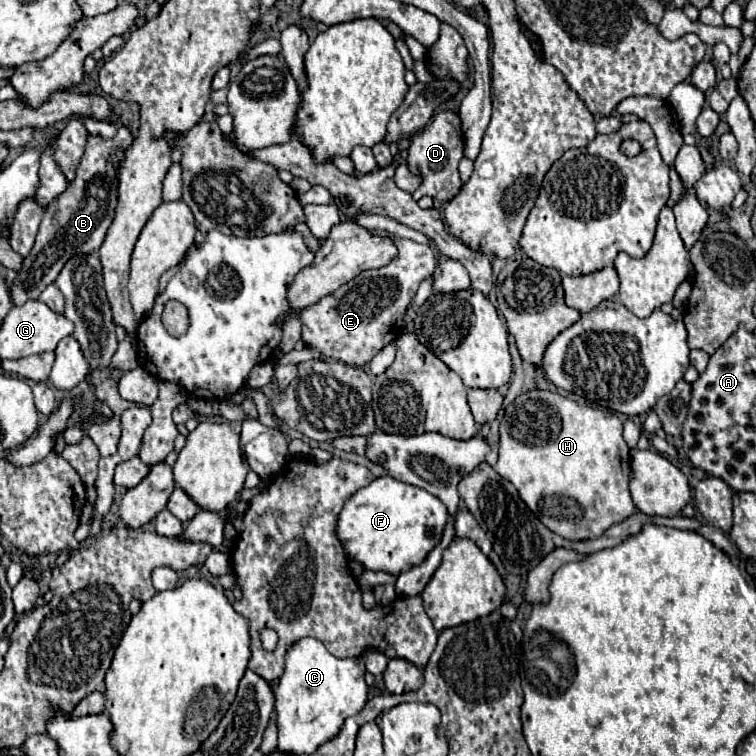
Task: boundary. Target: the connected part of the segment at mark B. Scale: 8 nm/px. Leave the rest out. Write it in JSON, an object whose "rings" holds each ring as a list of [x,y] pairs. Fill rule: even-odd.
{"rings":[[[118,129],[112,139],[104,139],[100,135],[88,137],[84,157],[80,159],[80,165],[76,169],[76,177],[68,183],[66,191],[56,197],[54,215],[44,215],[36,243],[30,255],[24,259],[22,271],[18,273],[16,281],[10,283],[14,305],[24,305],[30,299],[38,299],[38,295],[56,281],[60,269],[68,263],[68,259],[80,253],[96,253],[100,249],[116,215],[118,167],[120,161],[124,161],[124,153],[132,145],[132,141],[134,137],[130,129]]]}

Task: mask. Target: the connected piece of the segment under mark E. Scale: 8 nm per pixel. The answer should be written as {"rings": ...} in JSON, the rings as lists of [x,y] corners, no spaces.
{"rings":[[[370,229],[370,233],[392,239],[398,255],[380,269],[360,273],[348,285],[342,285],[338,291],[322,297],[300,313],[304,343],[316,347],[322,355],[352,367],[364,367],[370,363],[382,347],[392,343],[404,331],[402,317],[406,307],[414,299],[418,285],[436,269],[436,257],[430,245],[420,245],[382,229]]]}

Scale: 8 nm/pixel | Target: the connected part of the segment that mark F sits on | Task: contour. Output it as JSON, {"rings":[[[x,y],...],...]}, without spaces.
{"rings":[[[386,475],[374,479],[344,503],[338,515],[338,539],[346,553],[366,569],[400,575],[420,565],[438,545],[446,521],[448,511],[438,497]]]}

